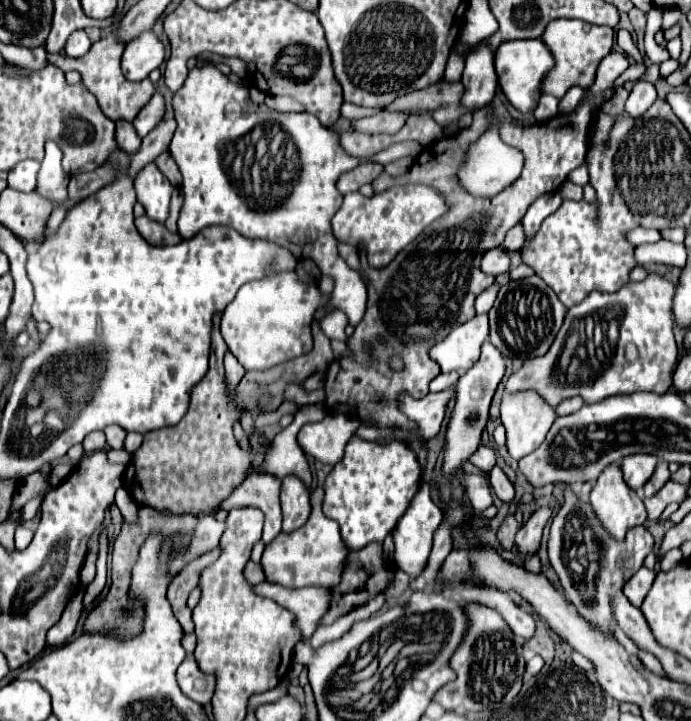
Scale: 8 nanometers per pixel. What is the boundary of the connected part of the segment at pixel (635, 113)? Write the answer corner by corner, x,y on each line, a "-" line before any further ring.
636,81
626,101
626,111
632,117
640,117
656,99
656,87
650,81

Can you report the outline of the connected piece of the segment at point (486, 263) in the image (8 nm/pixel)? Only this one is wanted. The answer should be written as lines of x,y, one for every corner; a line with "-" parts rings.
494,247
484,253
480,267
484,273
490,273
490,275
508,273
510,271
510,257
502,247

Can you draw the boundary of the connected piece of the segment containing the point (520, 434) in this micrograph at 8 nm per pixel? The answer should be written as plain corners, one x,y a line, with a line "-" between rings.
522,391
516,395
504,395
502,399
502,407
500,407
500,419
502,425
506,427
506,447
512,459
522,459
524,455
536,451
536,447
540,447
540,443
544,443
548,429
552,427
556,413
552,407
548,407
544,403
544,399
534,393
534,391

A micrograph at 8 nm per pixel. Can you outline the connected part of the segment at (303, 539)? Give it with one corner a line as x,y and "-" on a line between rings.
319,485
312,491
312,497
310,497
312,513
306,525
292,533
280,533
270,545
266,545
262,555
262,569
266,573
266,581
292,587
292,589
334,587
340,583
348,549
342,543
338,523
324,515
322,499
324,499
324,487

